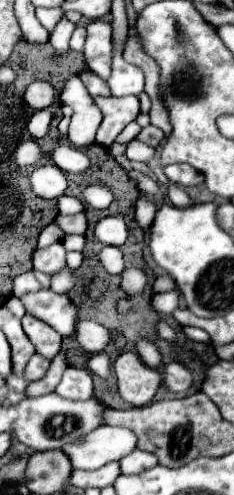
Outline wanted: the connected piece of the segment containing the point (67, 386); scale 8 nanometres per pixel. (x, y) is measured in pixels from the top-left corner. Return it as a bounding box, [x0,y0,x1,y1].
[56,366,92,402]

